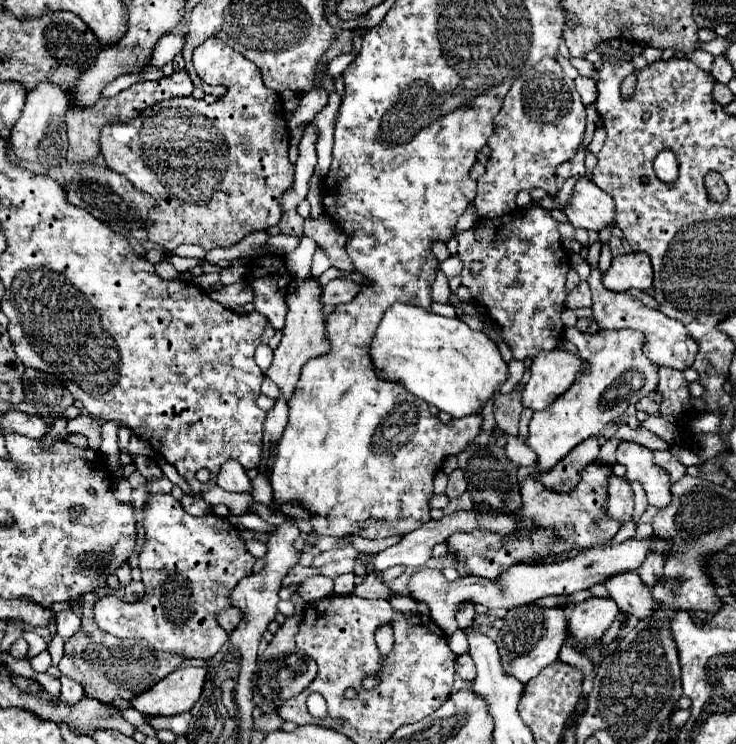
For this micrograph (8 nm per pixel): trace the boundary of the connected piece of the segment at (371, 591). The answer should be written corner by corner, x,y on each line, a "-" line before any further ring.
366,573
364,581
354,587
352,595
356,597
366,597
366,599
390,599
394,593
372,573

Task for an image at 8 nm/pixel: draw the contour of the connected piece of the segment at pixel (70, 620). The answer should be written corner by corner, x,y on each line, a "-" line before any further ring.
60,611
56,613
56,627
62,639
72,637
80,629
80,615
74,611

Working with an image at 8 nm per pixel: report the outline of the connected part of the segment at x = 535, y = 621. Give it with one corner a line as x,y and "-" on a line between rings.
522,605
522,607
510,609
504,617
504,625
496,641
504,673
516,677
520,683
526,685
546,665
558,659
558,651
562,643
566,641
566,633
568,633
566,631
566,611
562,607
546,609
546,607

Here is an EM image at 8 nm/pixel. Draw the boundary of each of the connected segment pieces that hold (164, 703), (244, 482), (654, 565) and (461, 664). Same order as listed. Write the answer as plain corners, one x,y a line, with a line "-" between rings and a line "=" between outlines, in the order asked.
184,667
164,677
130,705
142,715
178,715
190,711
202,693
206,667
=
234,459
226,461
218,475
216,475
216,483
224,489
224,491
240,491
240,493
250,493
252,485
250,485
250,479
246,475
246,469
236,463
=
650,553
648,559
642,563
638,575
640,575
642,583
652,589
664,575
664,559
660,555
656,555
656,553
=
464,653
464,655
458,657
458,673
460,673
460,677
466,679
466,681
476,679
476,667
474,667
472,657
470,657
468,653

